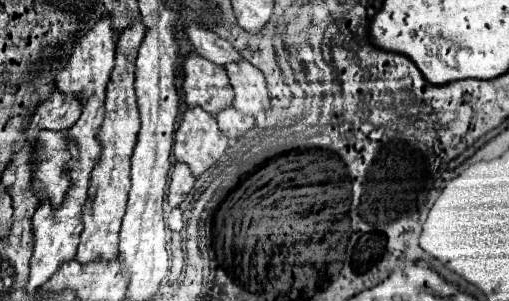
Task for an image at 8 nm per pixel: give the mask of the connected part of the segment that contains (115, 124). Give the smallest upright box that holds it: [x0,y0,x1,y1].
[77,22,145,264]

